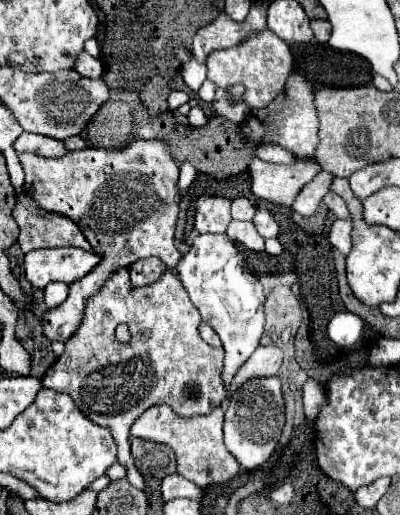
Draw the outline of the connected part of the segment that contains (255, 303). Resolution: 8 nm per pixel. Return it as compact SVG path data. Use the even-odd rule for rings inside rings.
M198 235L190 247L190 251L182 257L182 261L178 263L178 271L180 271L180 281L184 285L184 289L188 291L192 303L196 305L196 309L202 315L202 321L210 323L214 327L214 331L220 335L226 357L224 357L224 385L230 385L230 379L236 375L238 367L254 353L254 349L260 343L262 331L264 331L264 289L258 277L254 277L252 273L246 270L244 255L237 248L236 244L230 240L228 235Z

